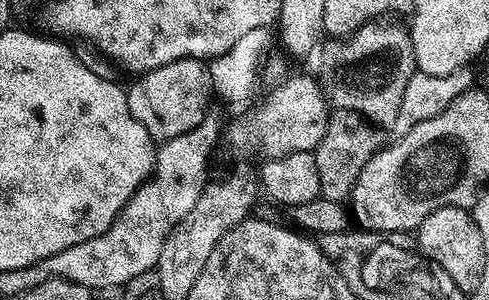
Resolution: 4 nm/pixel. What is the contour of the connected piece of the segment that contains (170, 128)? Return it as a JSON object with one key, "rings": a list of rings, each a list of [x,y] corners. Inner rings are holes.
{"rings":[[[174,60],[132,80],[135,81],[131,88],[126,89],[129,114],[133,114],[133,118],[145,126],[152,141],[172,140],[177,138],[177,134],[193,130],[193,126],[201,123],[209,111],[207,102],[213,98],[213,91],[208,65],[202,60]]]}

